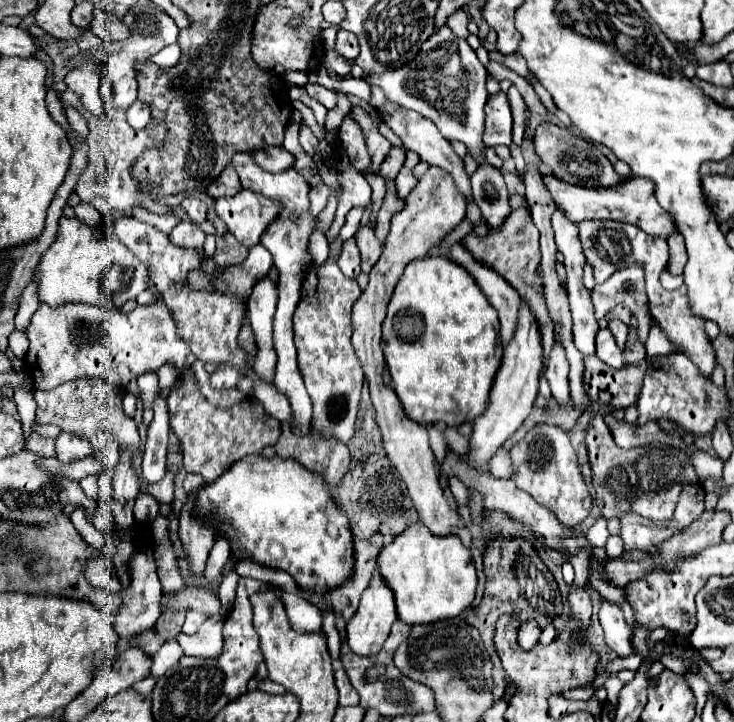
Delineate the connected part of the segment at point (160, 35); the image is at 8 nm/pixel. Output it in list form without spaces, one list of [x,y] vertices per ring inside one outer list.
[[[133,6],[133,8],[129,8],[127,14],[123,16],[123,24],[131,30],[131,38],[115,42],[115,44],[107,44],[107,60],[105,60],[103,66],[105,66],[105,76],[107,76],[107,80],[113,88],[113,94],[109,94],[109,88],[103,82],[101,96],[105,100],[105,110],[109,110],[111,106],[127,110],[137,100],[137,80],[135,80],[137,66],[149,62],[149,58],[153,54],[157,54],[157,50],[161,50],[169,44],[175,44],[177,34],[179,34],[179,28],[173,22],[173,18],[167,16],[161,10],[151,10],[151,6]]]

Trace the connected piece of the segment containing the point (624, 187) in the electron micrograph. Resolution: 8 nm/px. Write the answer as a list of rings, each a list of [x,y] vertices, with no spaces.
[[[543,176],[543,182],[545,188],[551,192],[557,210],[561,210],[573,224],[581,224],[585,220],[619,220],[635,224],[651,236],[663,236],[663,238],[667,238],[675,230],[671,216],[659,206],[655,198],[653,182],[647,178],[629,178],[611,188],[573,186],[563,180],[557,180],[555,176]]]

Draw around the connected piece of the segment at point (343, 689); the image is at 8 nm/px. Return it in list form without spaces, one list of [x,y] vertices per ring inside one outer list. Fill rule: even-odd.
[[[341,668],[335,672],[335,684],[339,690],[339,706],[357,706],[359,704],[357,690],[353,690],[349,678],[345,678],[345,672]]]

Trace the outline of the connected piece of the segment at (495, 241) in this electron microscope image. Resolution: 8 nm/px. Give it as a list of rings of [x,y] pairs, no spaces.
[[[517,208],[509,214],[509,218],[505,220],[505,224],[497,230],[497,232],[489,232],[489,236],[485,240],[479,240],[475,234],[469,234],[461,240],[461,246],[473,254],[475,260],[479,260],[481,264],[493,268],[495,272],[499,272],[523,298],[523,302],[531,308],[537,324],[539,324],[539,334],[541,334],[541,344],[543,344],[543,372],[549,360],[549,354],[553,350],[553,322],[547,314],[545,302],[543,302],[543,294],[541,294],[541,280],[537,276],[537,266],[541,260],[539,254],[539,230],[537,226],[533,226],[531,220],[531,212],[527,208]]]

